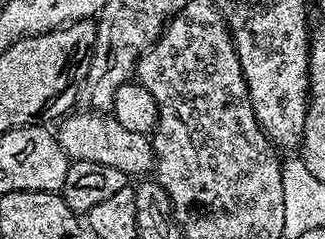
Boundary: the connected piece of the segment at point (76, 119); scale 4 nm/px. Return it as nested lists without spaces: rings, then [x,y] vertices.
[[[97,110],[88,111],[70,113],[58,125],[60,128],[57,129],[56,138],[72,161],[79,160],[104,168],[117,169],[129,178],[141,178],[154,171],[157,159],[153,153],[153,141],[149,136],[126,130],[111,114]]]

